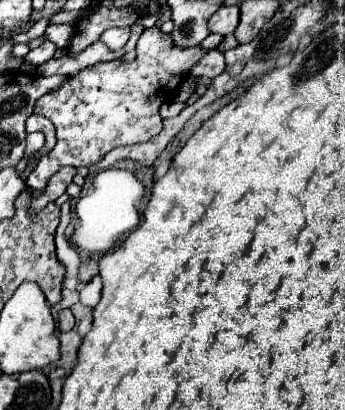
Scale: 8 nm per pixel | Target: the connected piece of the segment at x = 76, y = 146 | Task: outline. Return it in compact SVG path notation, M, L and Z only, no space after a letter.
M153 26L143 30L139 36L137 58L133 62L113 60L93 64L67 78L55 92L41 96L35 102L33 112L53 122L57 144L39 160L35 170L29 174L27 186L33 192L41 192L61 166L93 166L113 148L141 144L159 134L161 104L165 98L171 98L183 80L189 78L187 74L191 66L197 64L207 52L209 50L201 46L179 48L173 44L171 34L163 34L159 26Z

